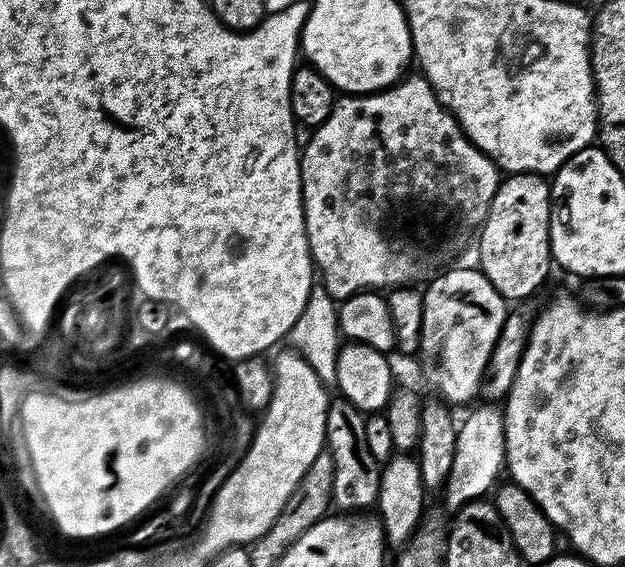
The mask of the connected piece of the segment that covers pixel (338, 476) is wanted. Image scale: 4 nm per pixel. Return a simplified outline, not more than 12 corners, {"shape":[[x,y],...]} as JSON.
{"shape":[[345,398],[326,412],[332,503],[362,513],[378,501],[380,463],[367,420]]}

